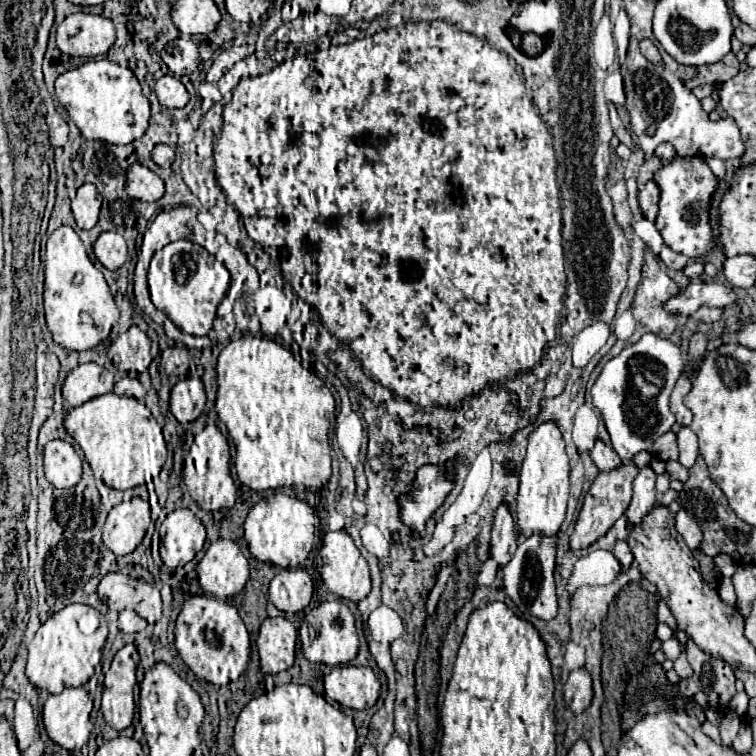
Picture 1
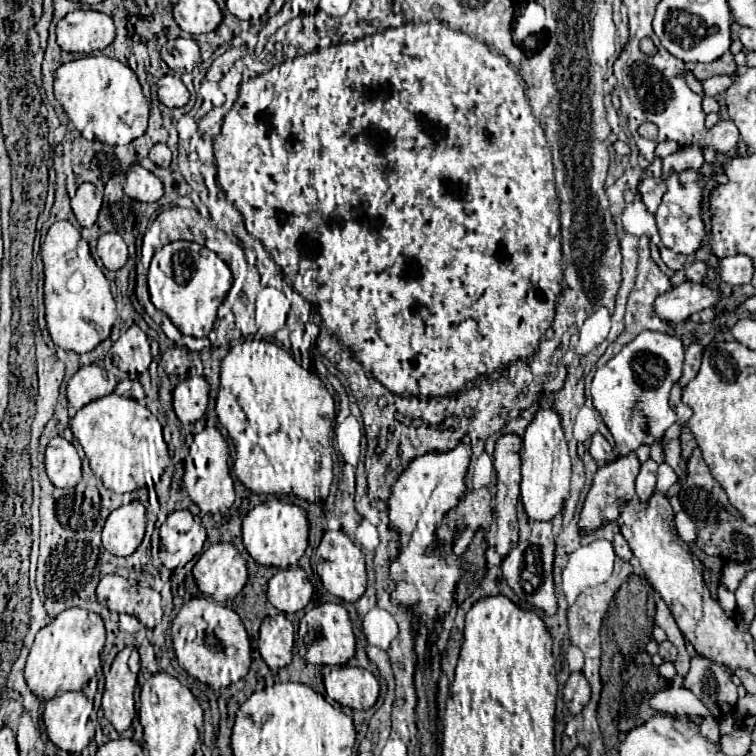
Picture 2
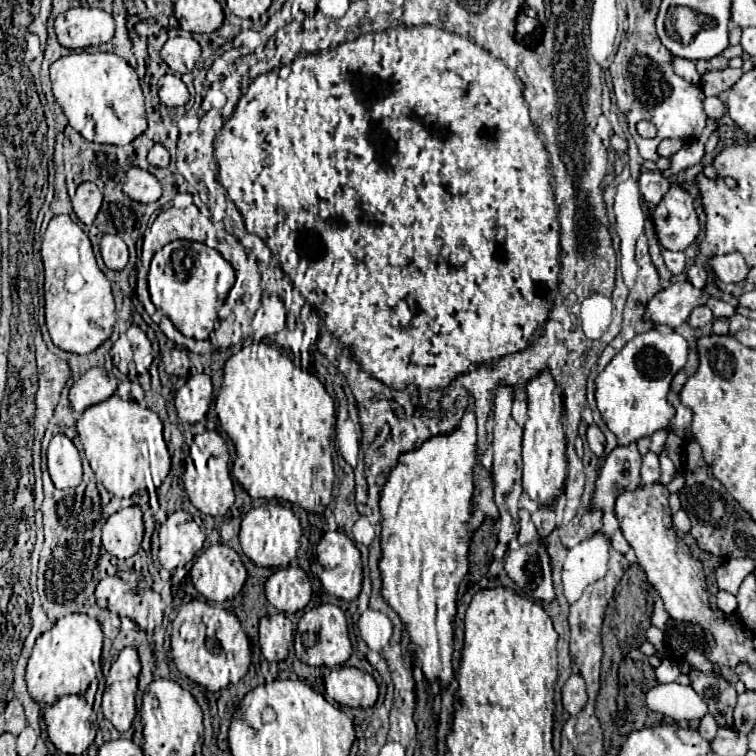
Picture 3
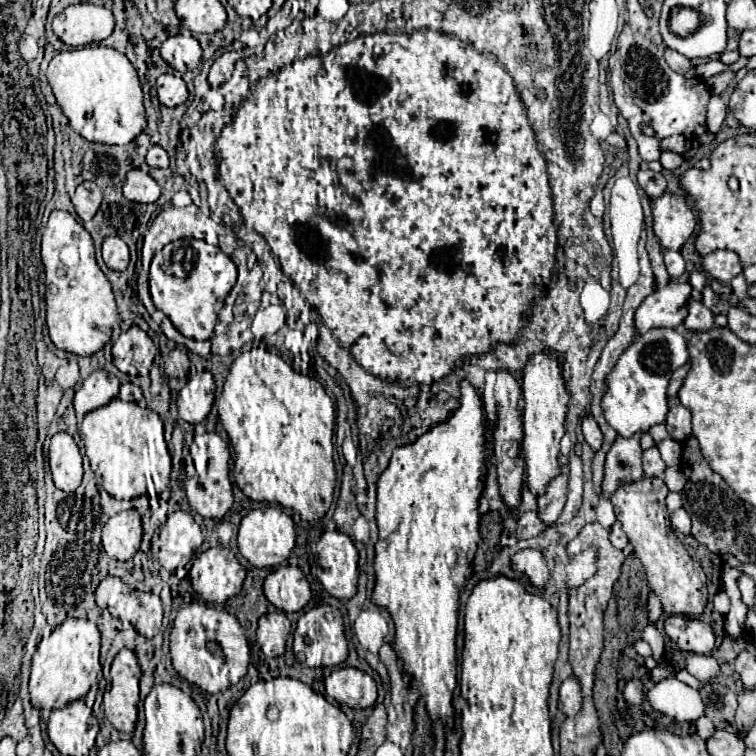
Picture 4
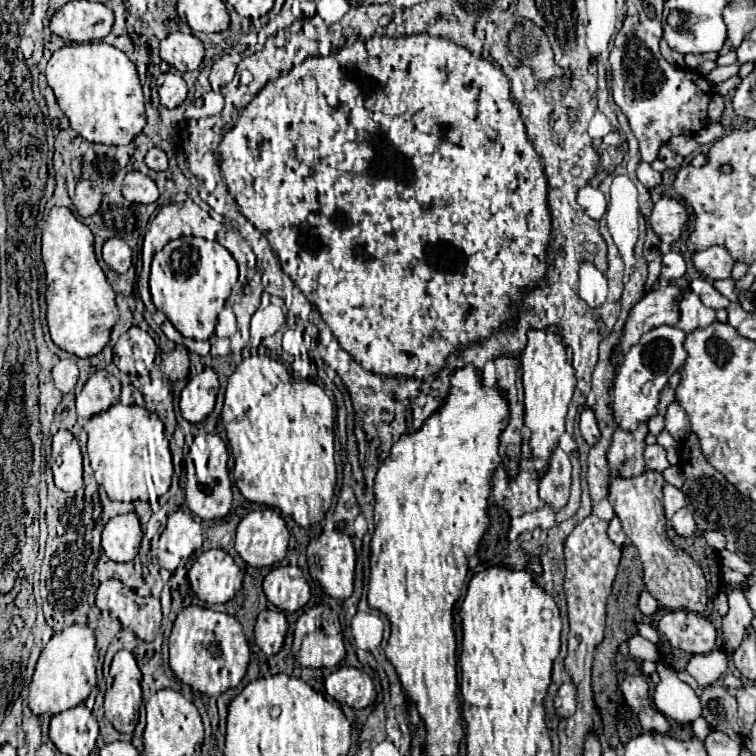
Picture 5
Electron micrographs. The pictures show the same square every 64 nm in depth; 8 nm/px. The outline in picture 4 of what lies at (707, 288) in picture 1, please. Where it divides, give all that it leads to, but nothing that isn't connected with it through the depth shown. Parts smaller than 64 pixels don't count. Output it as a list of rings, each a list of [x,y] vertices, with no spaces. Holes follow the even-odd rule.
[[[670,280],[664,288],[656,288],[652,296],[636,310],[636,330],[638,334],[650,328],[678,328],[688,316],[688,302],[700,300],[700,294],[688,282]]]

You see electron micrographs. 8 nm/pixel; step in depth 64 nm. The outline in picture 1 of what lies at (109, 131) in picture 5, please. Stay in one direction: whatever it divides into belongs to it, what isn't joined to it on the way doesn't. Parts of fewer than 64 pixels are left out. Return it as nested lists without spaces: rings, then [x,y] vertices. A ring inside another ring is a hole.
[[[92,60],[92,62],[82,64],[80,68],[64,72],[64,76],[60,76],[56,80],[56,98],[68,110],[70,120],[80,128],[82,136],[88,140],[102,140],[108,144],[126,145],[142,138],[148,128],[150,102],[142,94],[142,88],[140,88],[136,76],[132,74],[132,70],[122,68],[110,60]]]

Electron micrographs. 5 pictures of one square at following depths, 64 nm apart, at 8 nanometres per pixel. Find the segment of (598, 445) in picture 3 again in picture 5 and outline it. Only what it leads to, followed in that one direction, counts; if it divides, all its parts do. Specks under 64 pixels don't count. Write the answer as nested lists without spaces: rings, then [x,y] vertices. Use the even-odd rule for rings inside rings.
[[[586,408],[582,414],[580,414],[580,432],[584,436],[584,440],[588,442],[588,446],[594,446],[598,440],[600,440],[600,430],[596,426],[596,420],[594,420],[594,412],[590,408]]]

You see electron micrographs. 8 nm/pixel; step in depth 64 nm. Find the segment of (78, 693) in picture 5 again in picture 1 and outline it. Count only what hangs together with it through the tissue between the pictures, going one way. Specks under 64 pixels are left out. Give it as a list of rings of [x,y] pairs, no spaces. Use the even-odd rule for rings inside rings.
[[[68,604],[62,610],[54,612],[38,628],[34,640],[28,646],[26,676],[36,688],[46,688],[50,694],[62,692],[68,686],[86,684],[88,678],[94,674],[96,664],[100,662],[100,652],[106,644],[106,636],[108,622],[96,608],[86,604]]]

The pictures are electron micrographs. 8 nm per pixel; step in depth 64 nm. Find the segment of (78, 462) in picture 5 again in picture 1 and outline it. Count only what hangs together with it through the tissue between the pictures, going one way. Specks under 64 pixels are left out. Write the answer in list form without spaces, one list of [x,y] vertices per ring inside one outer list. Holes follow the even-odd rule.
[[[52,440],[44,446],[44,472],[54,488],[74,488],[82,476],[82,460],[66,440]]]

